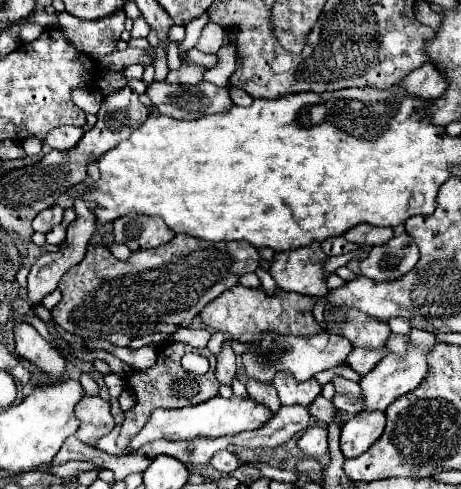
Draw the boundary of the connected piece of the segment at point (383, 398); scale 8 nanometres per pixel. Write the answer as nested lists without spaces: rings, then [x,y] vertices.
[[[411,330],[407,334],[409,344],[407,344],[407,354],[405,356],[393,356],[389,354],[387,358],[383,358],[375,370],[371,370],[365,378],[361,378],[361,390],[363,390],[363,400],[365,400],[365,410],[381,410],[385,412],[387,406],[397,400],[399,396],[415,390],[425,378],[427,378],[427,354],[429,350],[437,344],[435,336],[423,330]]]

